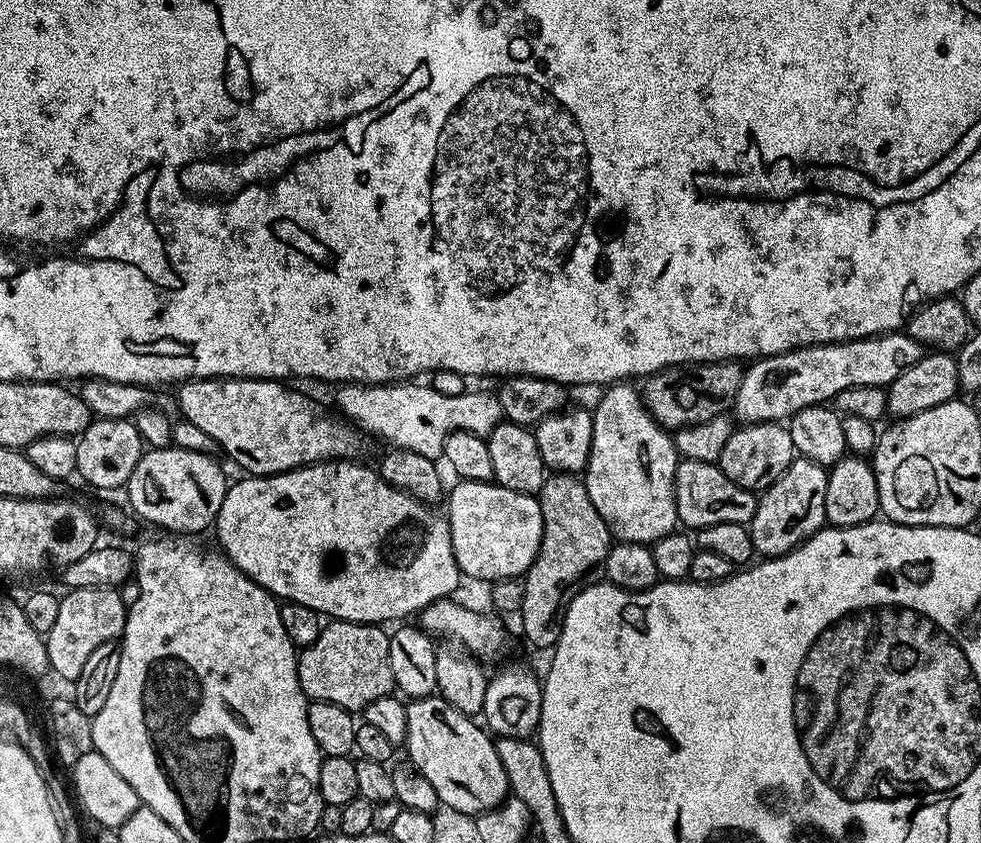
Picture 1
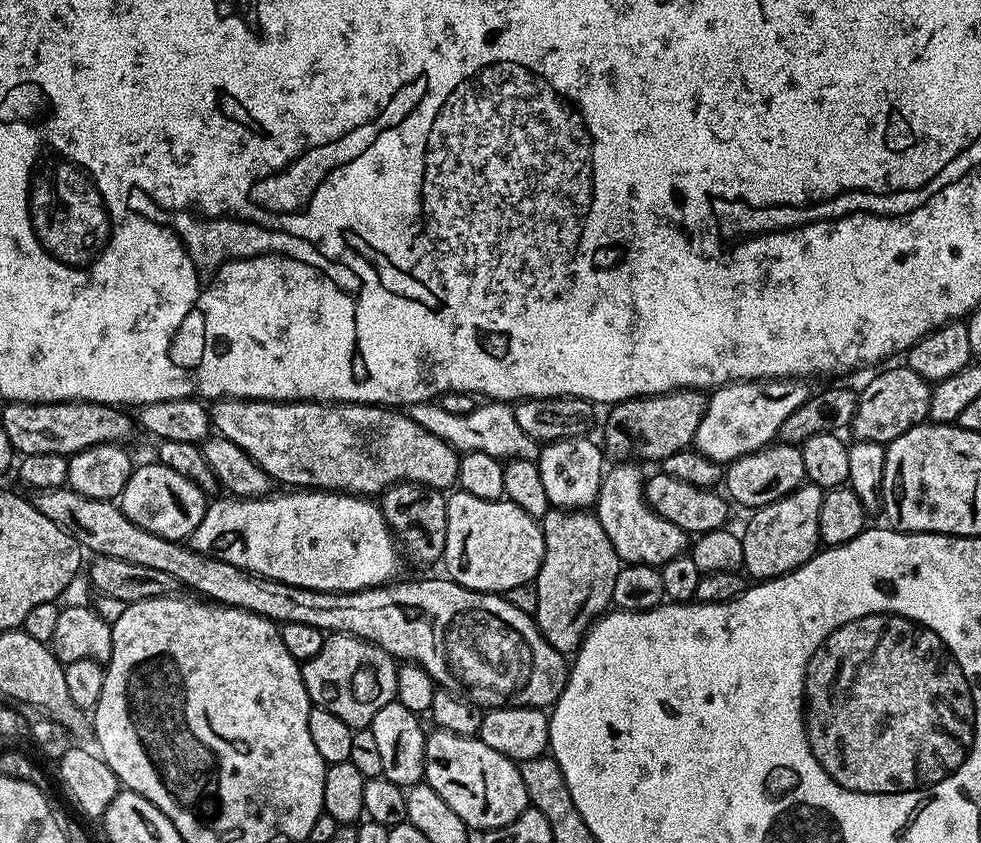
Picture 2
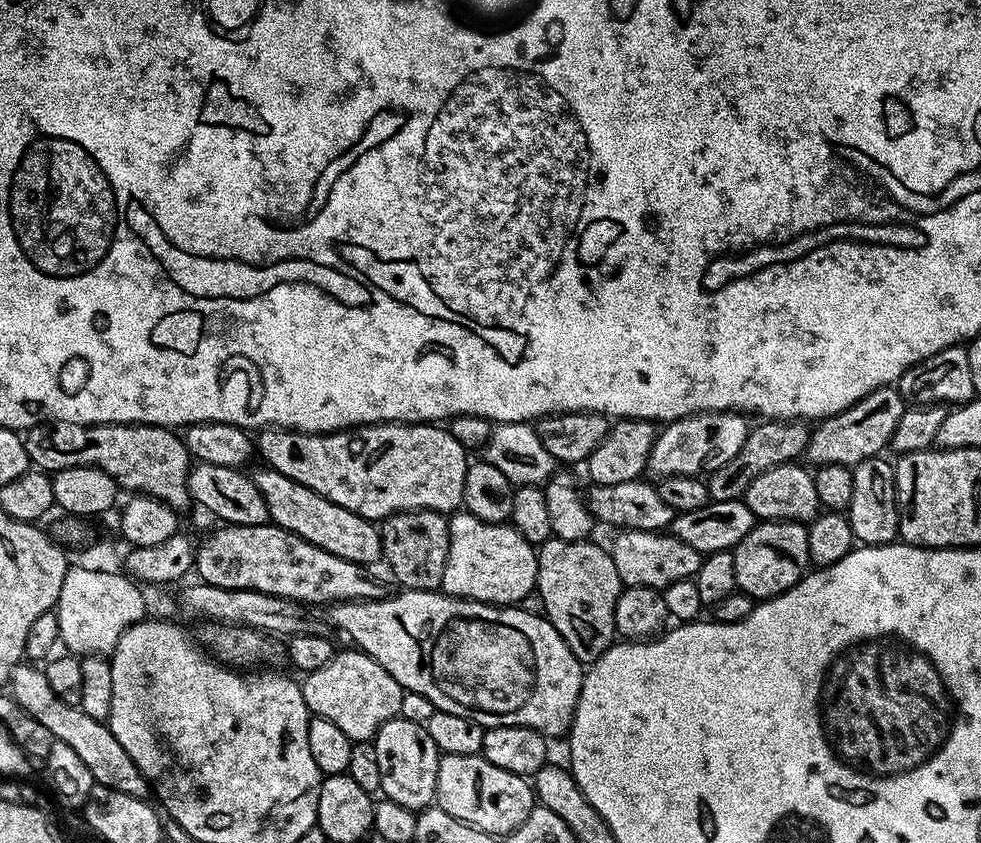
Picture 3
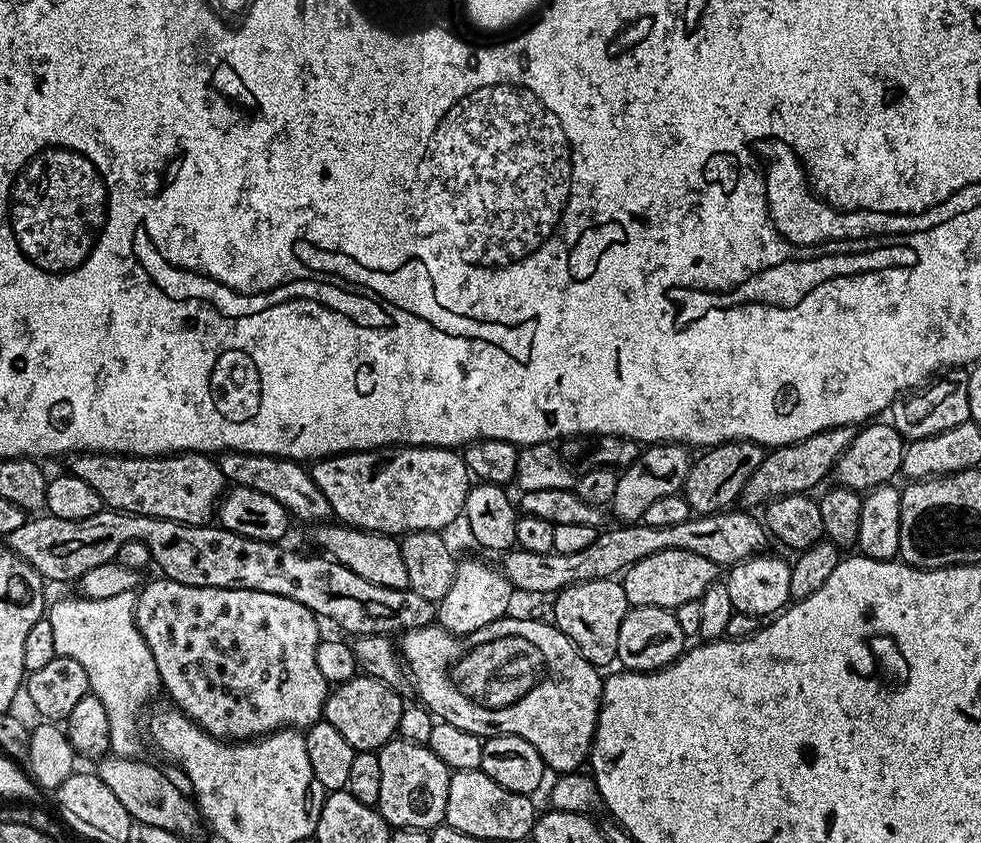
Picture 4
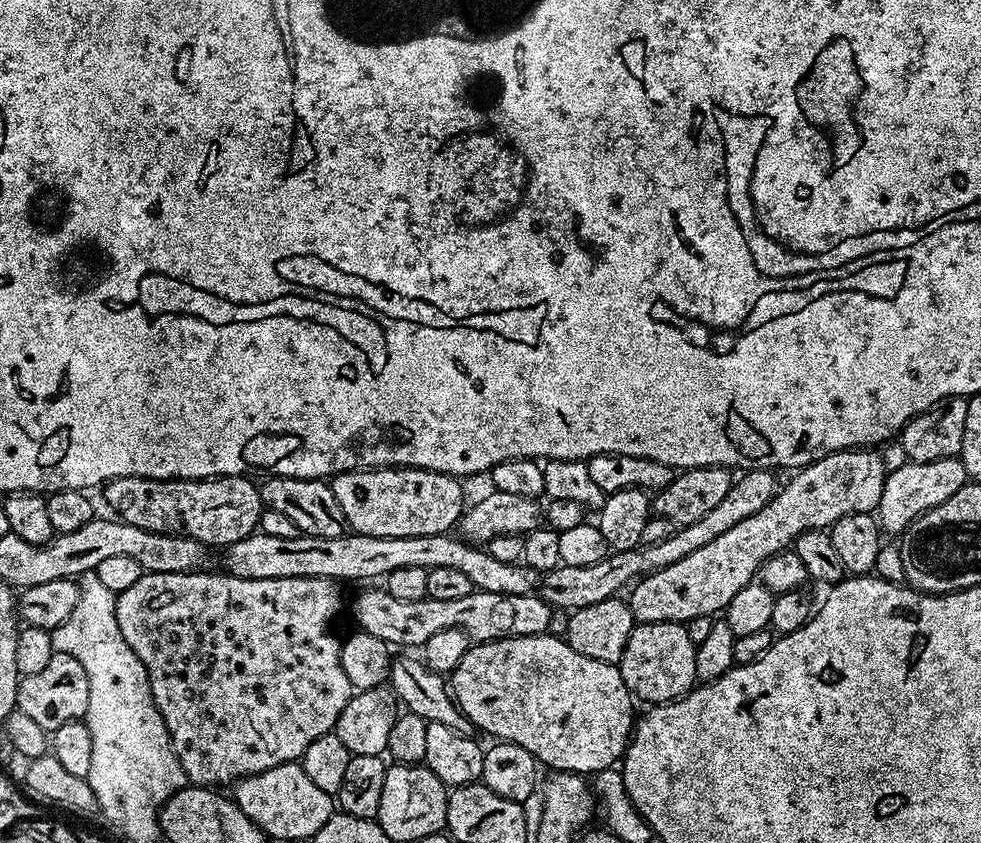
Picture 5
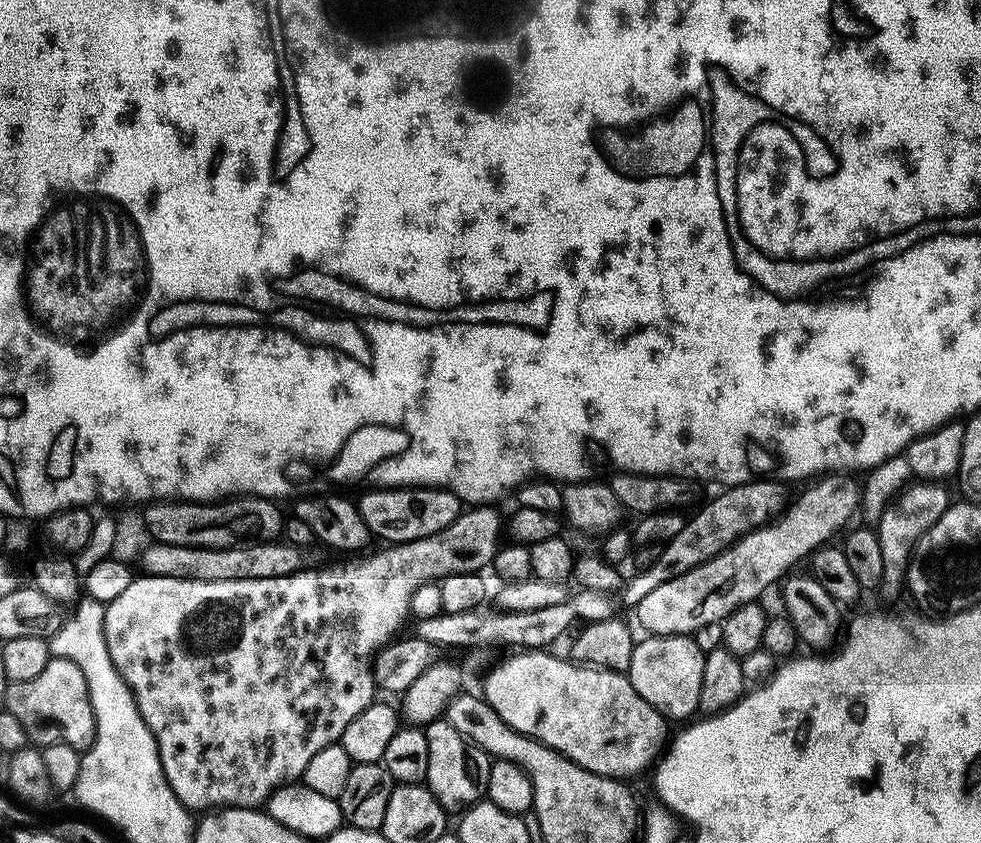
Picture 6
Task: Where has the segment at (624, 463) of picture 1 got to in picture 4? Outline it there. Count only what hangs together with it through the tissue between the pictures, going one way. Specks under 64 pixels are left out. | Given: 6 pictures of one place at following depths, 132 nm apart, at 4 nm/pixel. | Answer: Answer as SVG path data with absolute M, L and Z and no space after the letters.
M671 548L658 554L650 554L627 568L622 576L622 583L631 607L658 606L675 610L686 602L700 600L704 591L711 584L717 583L716 572L718 565L710 558L702 558L702 554L694 554L681 548Z

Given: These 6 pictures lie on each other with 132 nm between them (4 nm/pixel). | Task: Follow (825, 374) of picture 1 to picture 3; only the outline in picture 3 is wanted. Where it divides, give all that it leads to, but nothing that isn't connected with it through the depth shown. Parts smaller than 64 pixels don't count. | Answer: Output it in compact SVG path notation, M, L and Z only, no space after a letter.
M698 412L684 416L680 420L665 423L656 433L656 441L650 450L647 473L661 480L671 476L695 477L701 474L711 474L738 450L742 450L742 442L746 442L750 421L747 415L738 412Z

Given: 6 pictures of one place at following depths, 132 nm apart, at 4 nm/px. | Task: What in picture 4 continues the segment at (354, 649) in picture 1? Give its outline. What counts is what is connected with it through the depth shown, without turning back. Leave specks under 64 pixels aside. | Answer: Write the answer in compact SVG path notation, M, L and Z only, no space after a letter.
M357 674L353 680L337 684L328 693L324 704L323 719L357 752L376 752L397 735L400 719L406 707L400 701L397 689L391 684L384 684L367 674Z

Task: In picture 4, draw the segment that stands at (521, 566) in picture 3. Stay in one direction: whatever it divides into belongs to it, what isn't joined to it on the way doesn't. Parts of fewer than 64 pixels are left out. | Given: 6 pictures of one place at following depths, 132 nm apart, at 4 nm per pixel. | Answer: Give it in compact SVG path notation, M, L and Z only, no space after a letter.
M461 559L456 566L456 577L446 590L446 598L436 604L436 620L439 627L446 629L459 638L468 636L474 630L486 626L491 620L501 619L512 600L514 589L511 582L504 577L503 571L491 568L480 560Z

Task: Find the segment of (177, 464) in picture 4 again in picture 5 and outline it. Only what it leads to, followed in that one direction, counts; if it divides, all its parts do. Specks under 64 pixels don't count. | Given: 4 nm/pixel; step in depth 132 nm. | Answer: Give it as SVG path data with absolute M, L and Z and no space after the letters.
M131 476L109 480L103 485L103 492L105 502L116 511L113 513L125 524L133 524L154 534L184 535L209 549L224 550L229 544L242 542L242 538L253 535L254 529L260 523L262 513L259 487L255 483L252 485L244 476L221 476L211 480L150 480Z

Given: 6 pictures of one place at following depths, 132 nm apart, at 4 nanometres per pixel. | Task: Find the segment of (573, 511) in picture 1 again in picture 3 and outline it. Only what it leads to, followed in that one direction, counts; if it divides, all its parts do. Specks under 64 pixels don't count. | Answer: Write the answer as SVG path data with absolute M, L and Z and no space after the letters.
M555 538L539 545L536 558L536 587L545 603L545 616L562 634L566 646L581 665L595 664L617 639L614 606L622 585L614 558L607 547L599 548L591 539L562 541Z

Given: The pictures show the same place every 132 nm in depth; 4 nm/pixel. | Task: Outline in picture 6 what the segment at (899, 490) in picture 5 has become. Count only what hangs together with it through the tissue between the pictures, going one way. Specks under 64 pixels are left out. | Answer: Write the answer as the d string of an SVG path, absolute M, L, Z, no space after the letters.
M914 482L893 499L884 509L878 521L878 535L882 546L882 593L888 600L892 600L905 587L908 579L908 566L912 562L912 554L916 544L942 518L942 514L950 507L948 492L940 482Z

